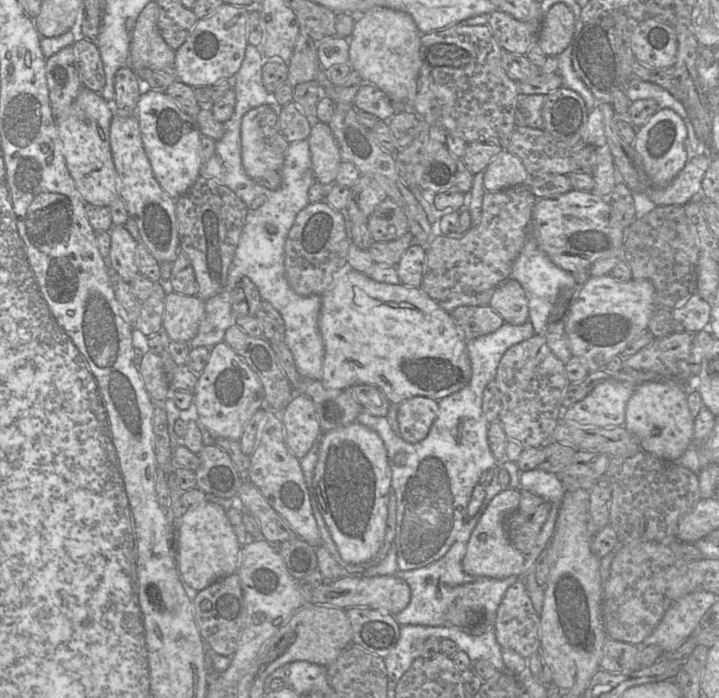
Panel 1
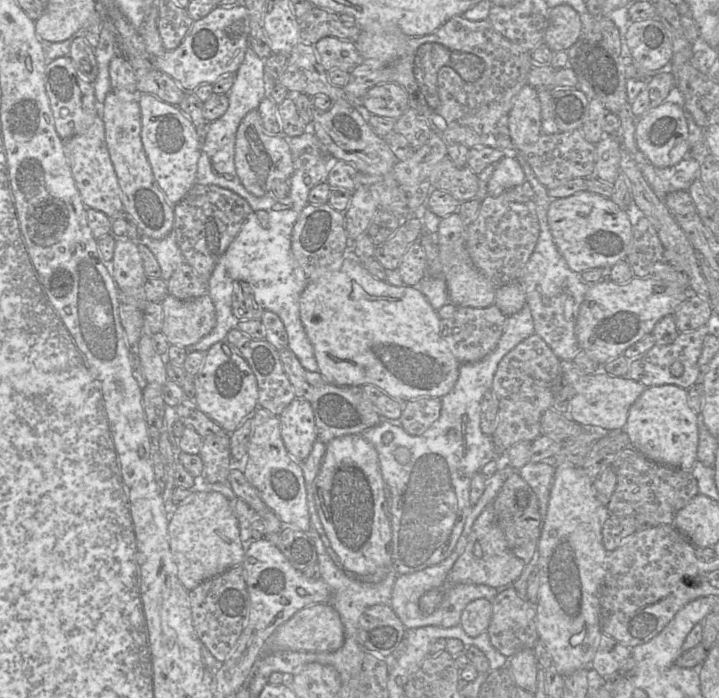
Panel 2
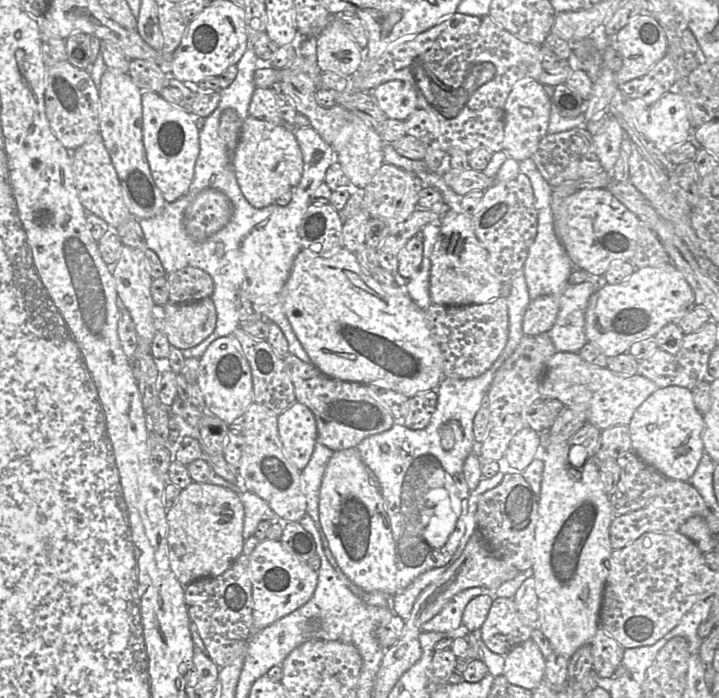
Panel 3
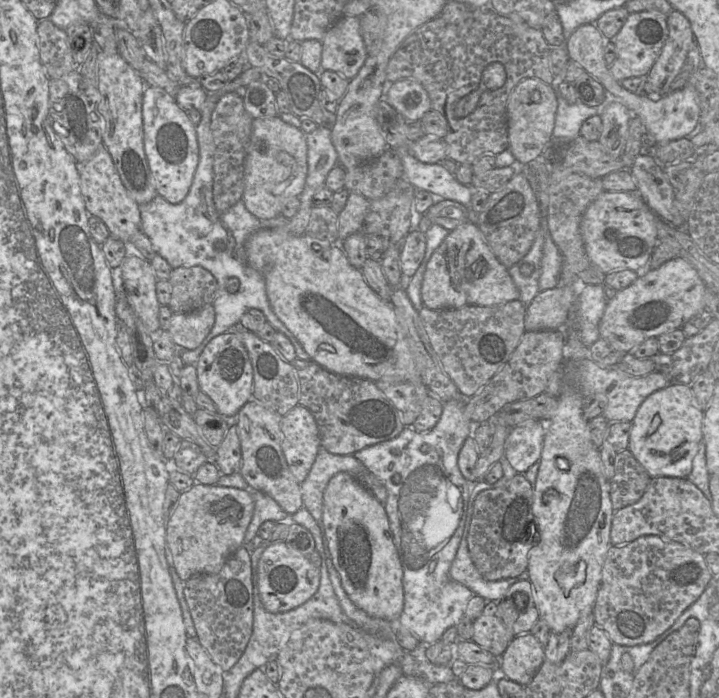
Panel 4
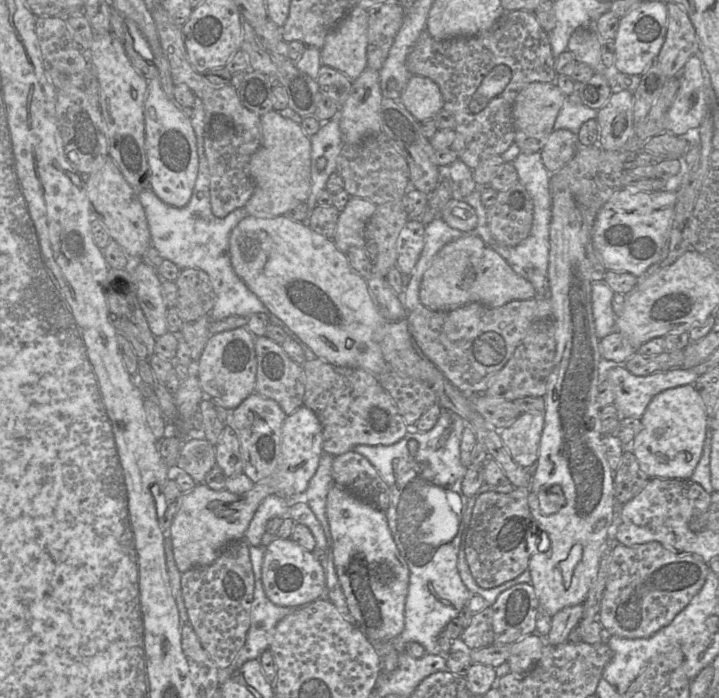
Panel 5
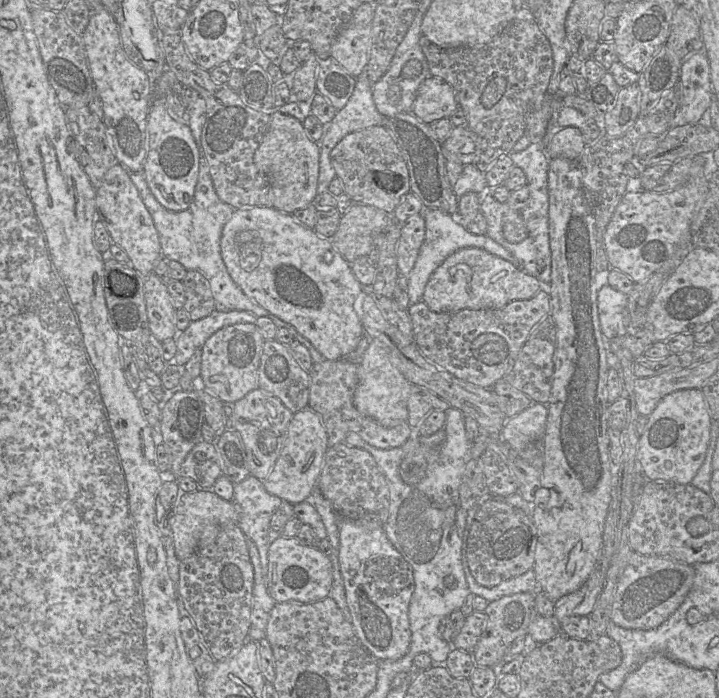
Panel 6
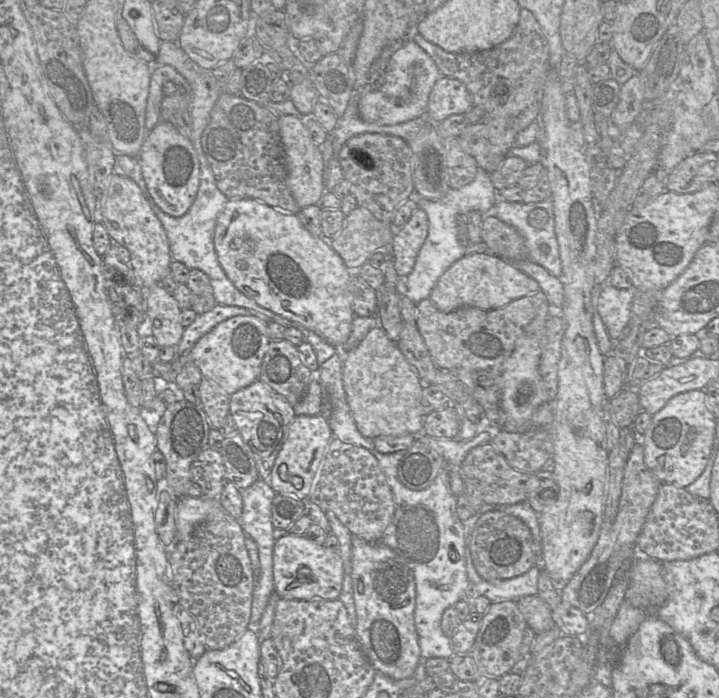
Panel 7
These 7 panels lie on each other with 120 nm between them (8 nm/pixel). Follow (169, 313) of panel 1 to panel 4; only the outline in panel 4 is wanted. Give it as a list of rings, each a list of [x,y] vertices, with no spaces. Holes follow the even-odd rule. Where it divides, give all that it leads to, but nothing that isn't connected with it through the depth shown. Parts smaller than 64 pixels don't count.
[[[212,304],[190,313],[174,313],[167,330],[173,342],[187,350],[198,348],[215,322]]]

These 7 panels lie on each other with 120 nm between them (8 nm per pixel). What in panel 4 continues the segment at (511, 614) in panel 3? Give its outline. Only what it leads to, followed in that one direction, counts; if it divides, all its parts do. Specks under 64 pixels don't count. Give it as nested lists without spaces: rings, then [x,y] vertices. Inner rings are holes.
[[[487,601],[482,614],[473,621],[472,641],[499,659],[516,637],[499,618],[497,602]]]

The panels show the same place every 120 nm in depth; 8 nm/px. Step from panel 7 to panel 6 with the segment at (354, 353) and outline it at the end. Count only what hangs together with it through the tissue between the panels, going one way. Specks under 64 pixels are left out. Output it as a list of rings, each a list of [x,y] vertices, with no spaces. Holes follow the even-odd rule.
[[[370,341],[359,364],[359,382],[353,395],[355,408],[364,416],[374,419],[384,427],[407,423],[407,401],[412,385],[393,365],[386,351],[377,342]]]

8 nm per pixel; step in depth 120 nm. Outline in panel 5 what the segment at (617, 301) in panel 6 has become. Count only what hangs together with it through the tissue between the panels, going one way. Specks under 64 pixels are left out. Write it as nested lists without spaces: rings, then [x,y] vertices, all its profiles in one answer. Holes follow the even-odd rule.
[[[603,279],[592,283],[591,293],[595,331],[598,338],[601,339],[615,331],[616,315],[612,308],[615,292]]]

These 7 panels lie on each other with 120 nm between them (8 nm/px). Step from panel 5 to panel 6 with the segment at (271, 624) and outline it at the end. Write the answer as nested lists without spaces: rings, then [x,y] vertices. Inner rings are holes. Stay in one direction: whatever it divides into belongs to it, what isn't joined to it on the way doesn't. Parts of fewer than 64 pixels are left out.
[[[246,538],[250,561],[254,572],[252,606],[248,640],[259,642],[266,638],[266,627],[270,613],[276,604],[267,591],[262,575],[259,552],[255,544]]]

